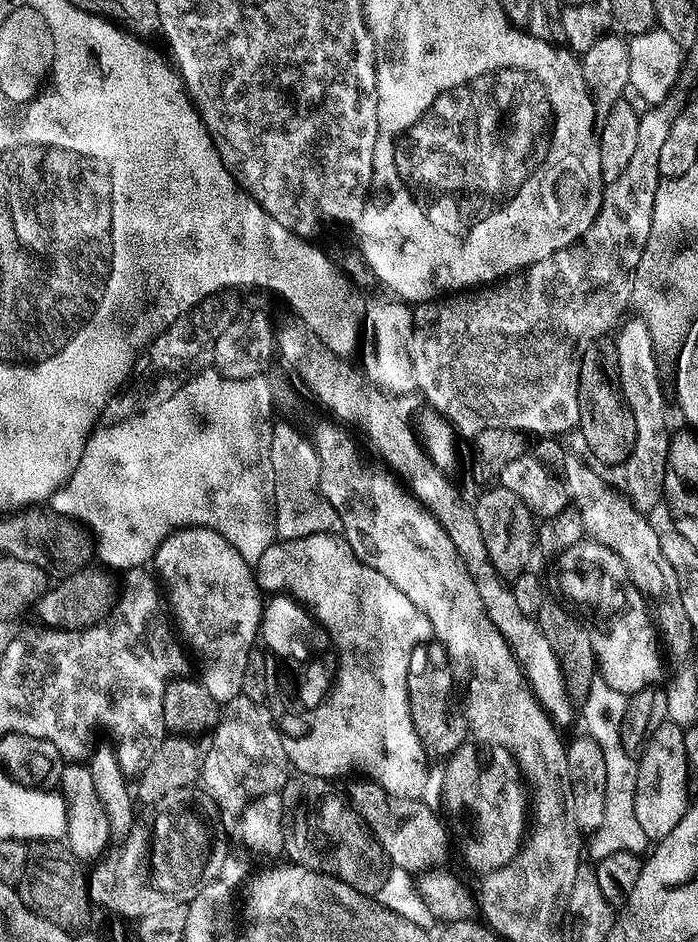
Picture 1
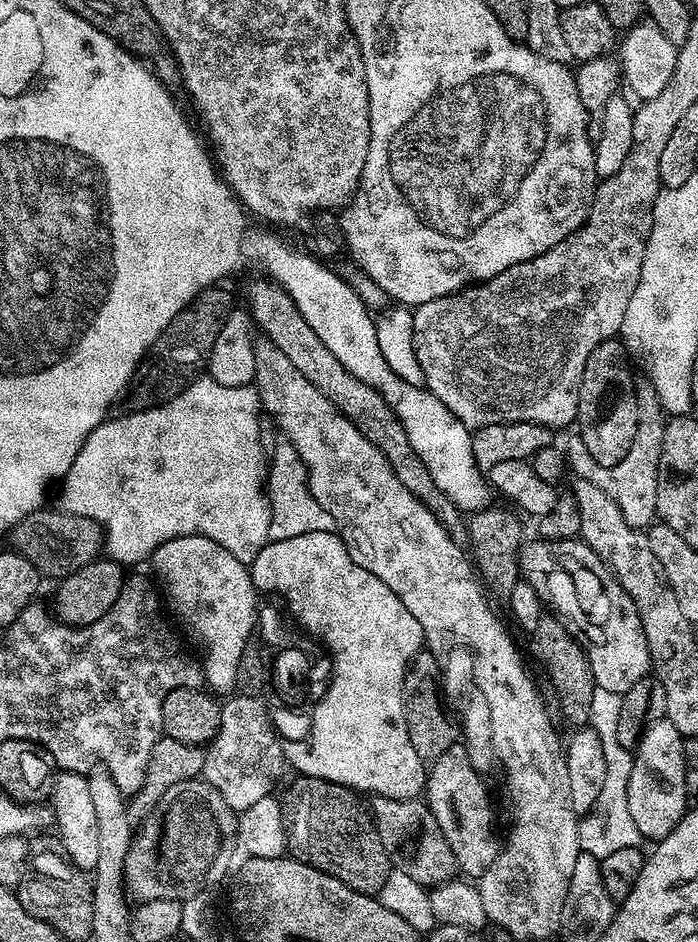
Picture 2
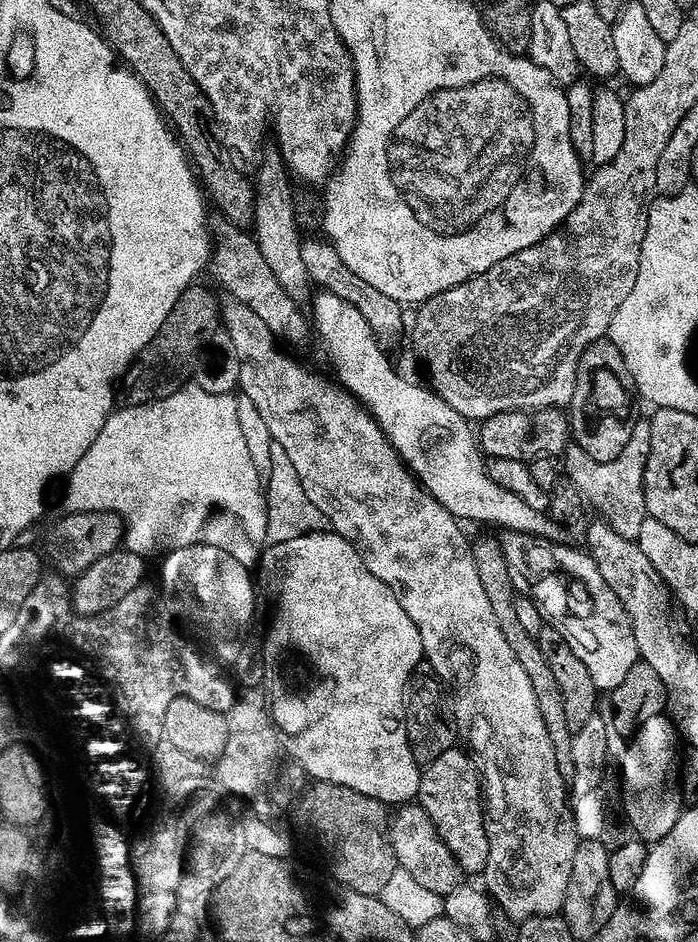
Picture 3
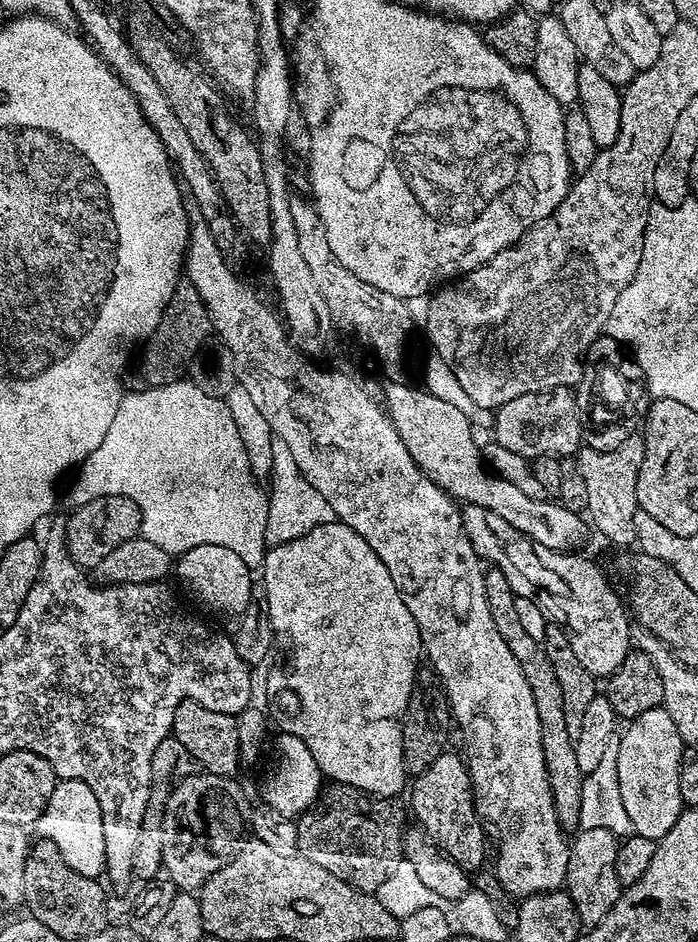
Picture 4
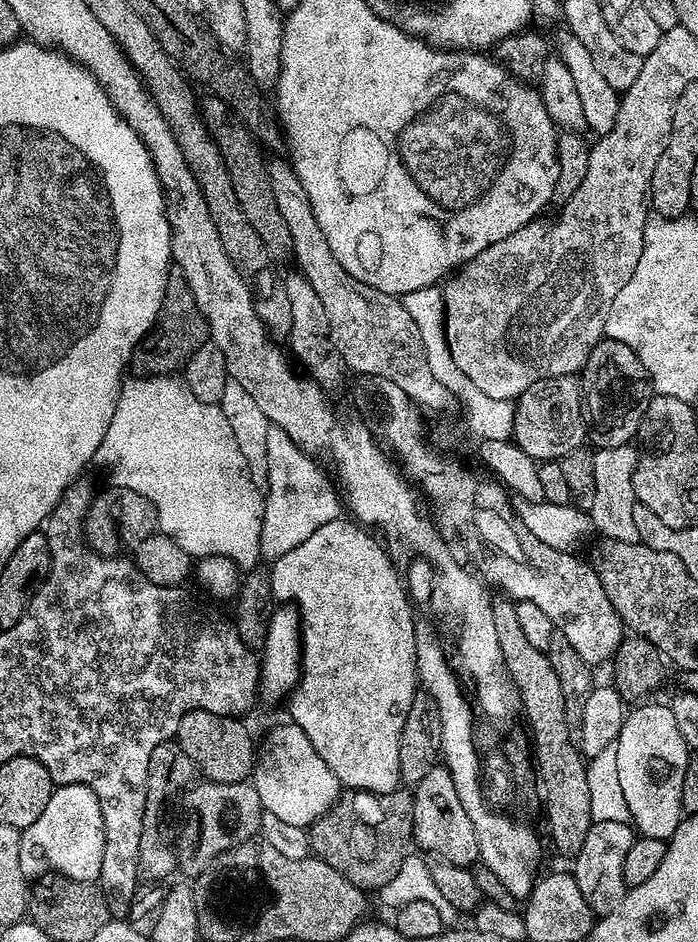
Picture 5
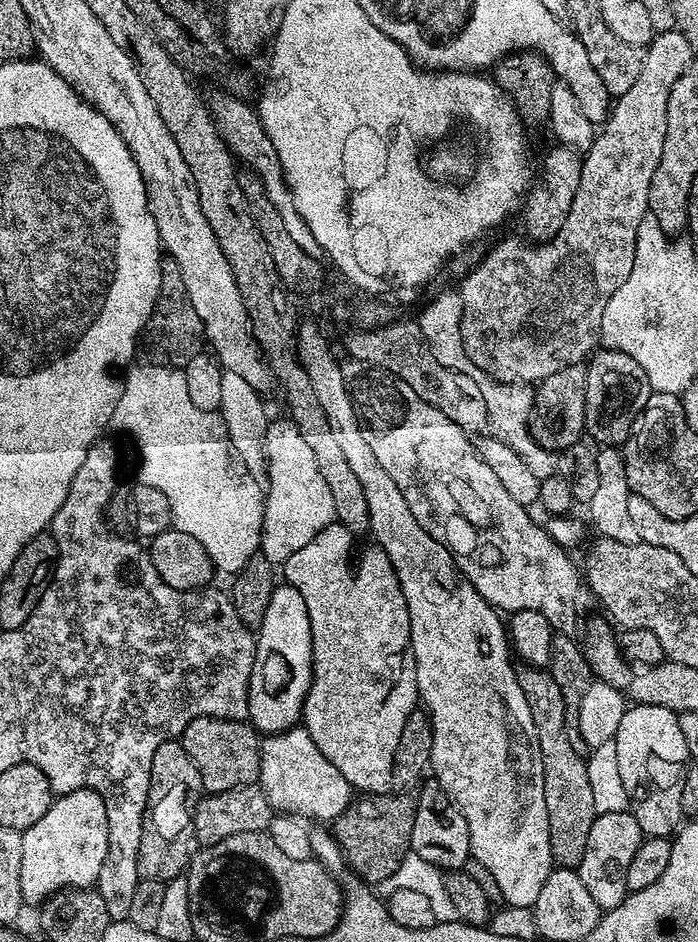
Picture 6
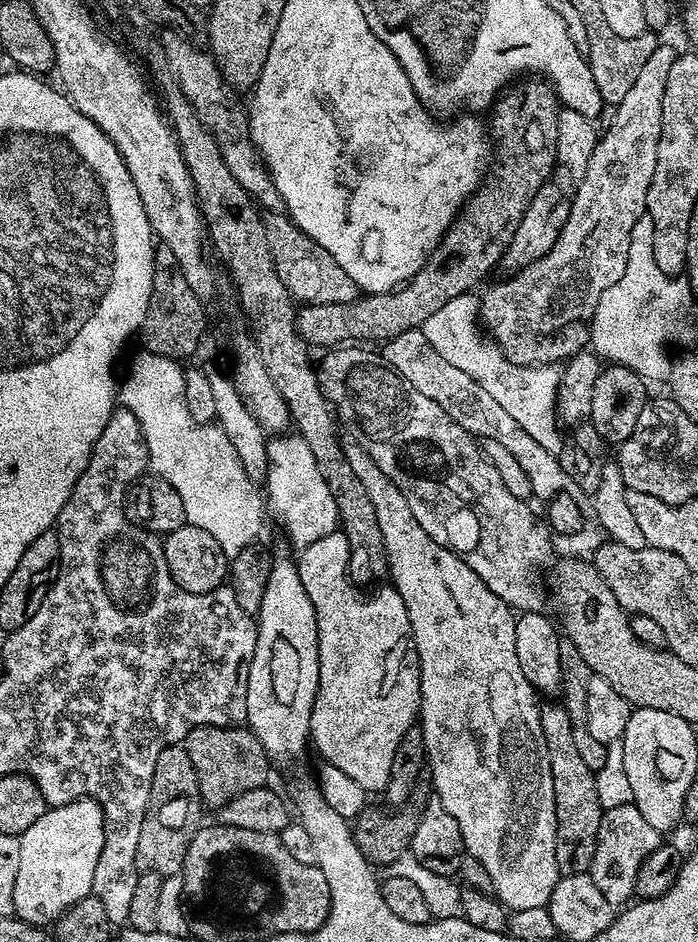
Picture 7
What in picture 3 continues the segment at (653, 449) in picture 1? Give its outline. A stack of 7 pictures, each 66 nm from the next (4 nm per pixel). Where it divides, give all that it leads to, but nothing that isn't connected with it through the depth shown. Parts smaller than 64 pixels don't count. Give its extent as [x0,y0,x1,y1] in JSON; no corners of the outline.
[562,419,650,540]

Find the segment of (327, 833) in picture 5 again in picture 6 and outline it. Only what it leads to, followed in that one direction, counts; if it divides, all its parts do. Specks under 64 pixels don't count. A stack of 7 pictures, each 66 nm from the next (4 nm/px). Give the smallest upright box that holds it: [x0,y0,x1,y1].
[334,794,416,886]

